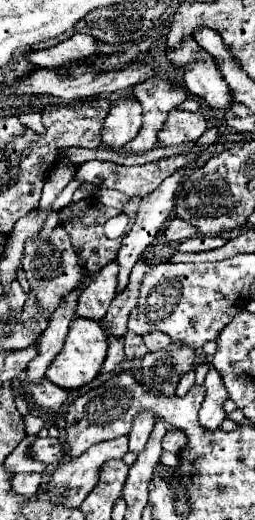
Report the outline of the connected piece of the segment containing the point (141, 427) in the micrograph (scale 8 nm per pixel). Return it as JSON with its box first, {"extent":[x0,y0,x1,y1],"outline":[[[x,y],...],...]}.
{"extent":[128,412,156,454],"outline":[[[140,412],[140,414],[134,418],[132,430],[130,430],[130,434],[128,434],[128,438],[130,438],[130,452],[138,454],[138,452],[144,450],[144,444],[146,444],[146,440],[148,440],[148,436],[150,436],[154,424],[156,424],[156,416],[154,416],[152,412]]]}

